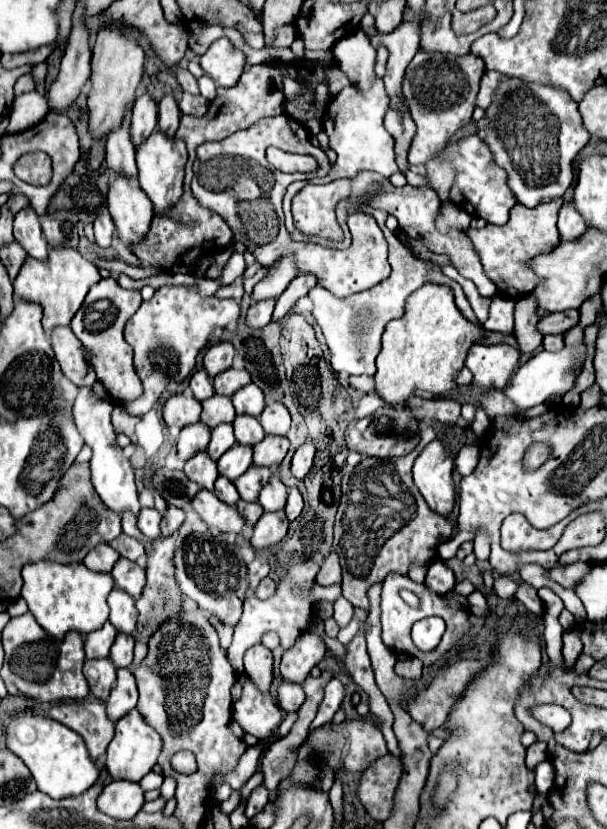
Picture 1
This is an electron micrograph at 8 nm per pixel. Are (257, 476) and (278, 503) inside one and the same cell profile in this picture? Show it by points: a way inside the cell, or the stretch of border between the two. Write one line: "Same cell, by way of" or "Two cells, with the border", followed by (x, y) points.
Two cells, with the border (257, 502), (260, 496), (260, 491), (264, 488), (264, 485), (268, 483), (274, 471)

